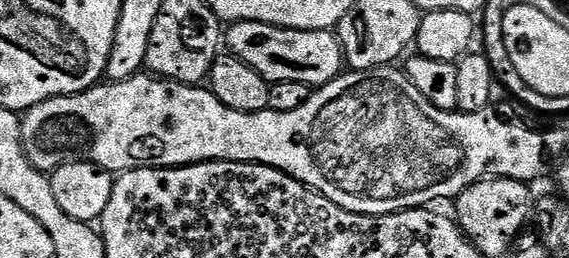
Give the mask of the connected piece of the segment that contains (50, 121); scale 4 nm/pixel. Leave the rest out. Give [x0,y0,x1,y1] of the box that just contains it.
[20,67,548,217]

